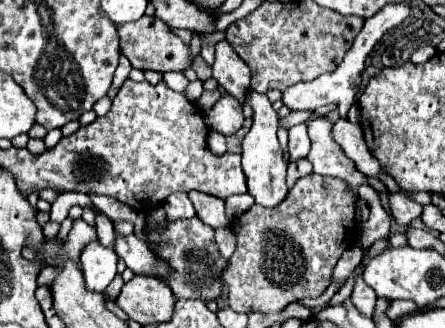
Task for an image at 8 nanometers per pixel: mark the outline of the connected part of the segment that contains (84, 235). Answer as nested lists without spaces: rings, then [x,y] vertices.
[[[75,220],[73,222],[73,228],[69,232],[69,240],[67,244],[61,248],[61,254],[65,258],[71,258],[71,260],[79,260],[79,250],[83,248],[83,242],[89,242],[91,238],[97,238],[95,234],[95,226],[87,224],[85,220]]]

